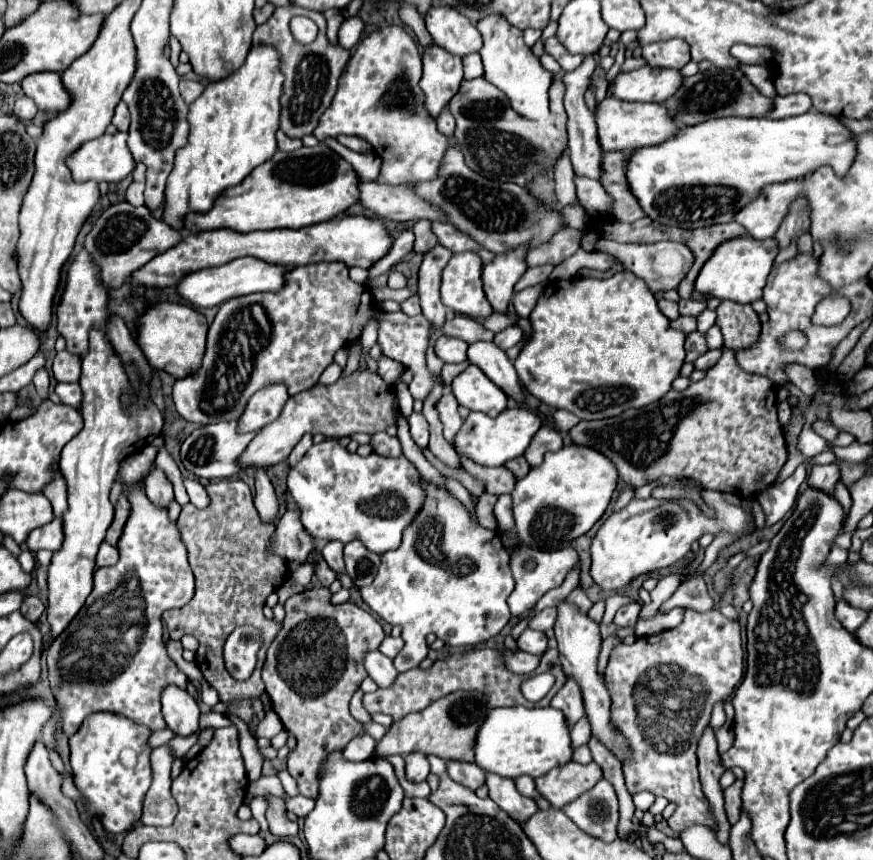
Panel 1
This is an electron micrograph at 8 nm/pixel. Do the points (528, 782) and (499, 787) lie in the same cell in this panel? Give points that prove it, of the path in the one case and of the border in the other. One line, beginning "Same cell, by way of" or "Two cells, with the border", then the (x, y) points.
Two cells, with the border (514, 780), (515, 785), (517, 787), (517, 791), (519, 791), (521, 795), (533, 799)

